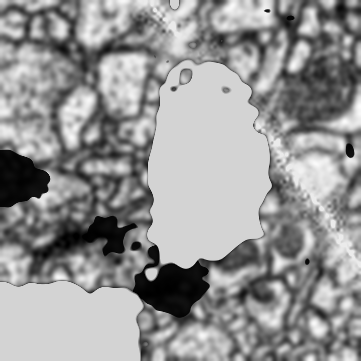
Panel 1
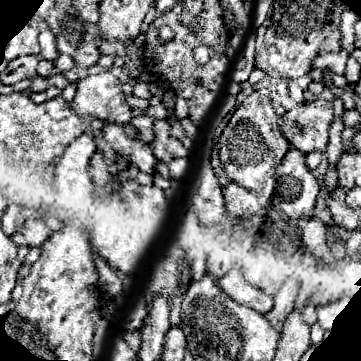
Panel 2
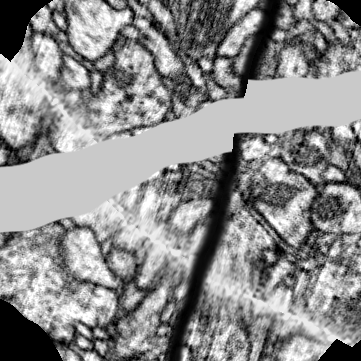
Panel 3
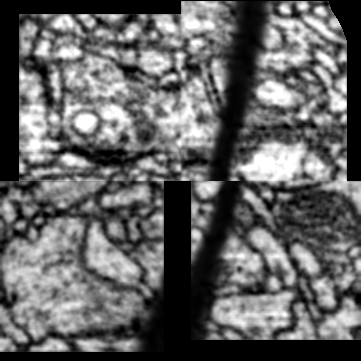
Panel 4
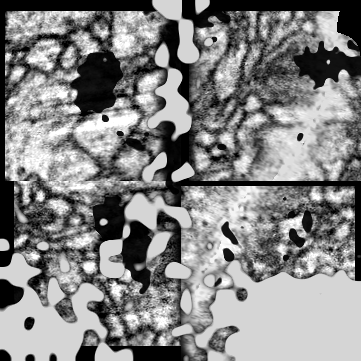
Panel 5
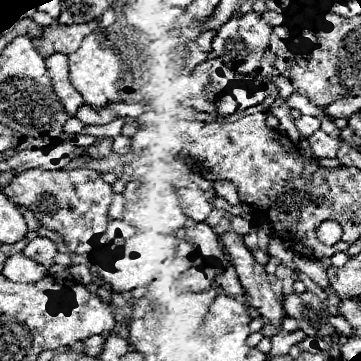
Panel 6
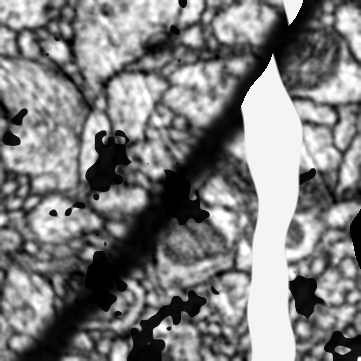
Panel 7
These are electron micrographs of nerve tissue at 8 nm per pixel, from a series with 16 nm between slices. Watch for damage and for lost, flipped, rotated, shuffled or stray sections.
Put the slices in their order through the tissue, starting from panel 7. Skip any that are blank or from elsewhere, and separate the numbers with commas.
7, 2, 1, 4, 3, 6, 5

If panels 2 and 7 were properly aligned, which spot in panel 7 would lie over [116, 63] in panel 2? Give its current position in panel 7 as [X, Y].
[42, 252]

